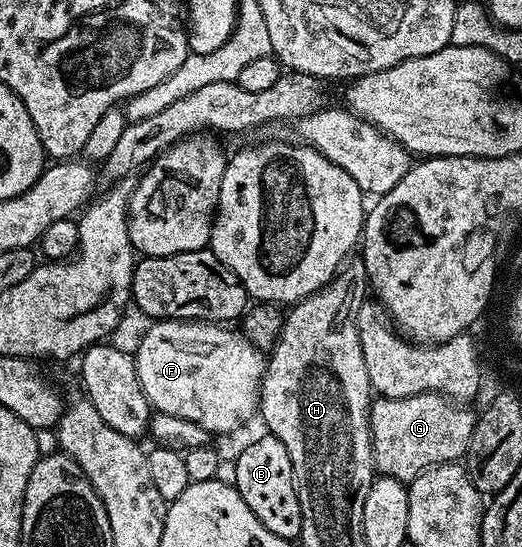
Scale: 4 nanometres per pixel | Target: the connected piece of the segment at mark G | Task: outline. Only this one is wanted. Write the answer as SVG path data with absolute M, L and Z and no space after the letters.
M414 394L408 398L376 397L369 411L371 461L382 477L409 484L423 470L441 462L459 462L475 431L476 411L456 405L442 394Z

